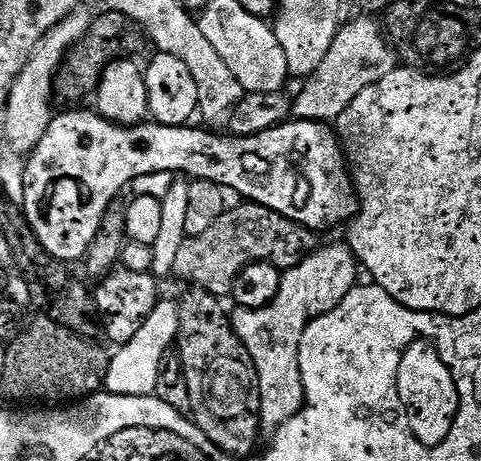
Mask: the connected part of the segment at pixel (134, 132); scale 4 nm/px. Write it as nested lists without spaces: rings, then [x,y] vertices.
[[[66,108],[66,111],[55,113],[54,119],[48,124],[48,132],[44,132],[44,140],[40,140],[40,144],[35,150],[30,151],[25,159],[25,170],[23,172],[23,188],[24,200],[21,209],[26,215],[28,224],[32,228],[32,232],[36,232],[36,236],[40,240],[40,244],[45,250],[67,264],[81,263],[86,255],[90,253],[90,245],[92,240],[96,240],[96,232],[100,232],[100,220],[104,220],[104,212],[108,212],[108,208],[119,197],[118,193],[122,189],[129,187],[140,176],[148,176],[152,172],[168,172],[175,176],[185,176],[190,180],[204,180],[215,183],[223,189],[234,191],[240,196],[244,196],[245,201],[254,202],[258,206],[267,207],[270,211],[278,212],[286,219],[300,223],[304,227],[308,227],[315,232],[323,232],[334,228],[343,223],[345,225],[350,219],[358,214],[359,200],[353,186],[353,179],[349,173],[349,167],[346,165],[345,155],[342,153],[342,145],[338,141],[338,135],[335,129],[325,122],[304,121],[302,119],[289,119],[279,125],[262,131],[256,135],[250,136],[220,136],[218,132],[199,126],[194,128],[192,124],[184,126],[161,126],[160,123],[153,120],[147,120],[136,126],[117,126],[115,122],[109,122],[107,118],[101,114],[90,110],[78,110],[82,108]]]

